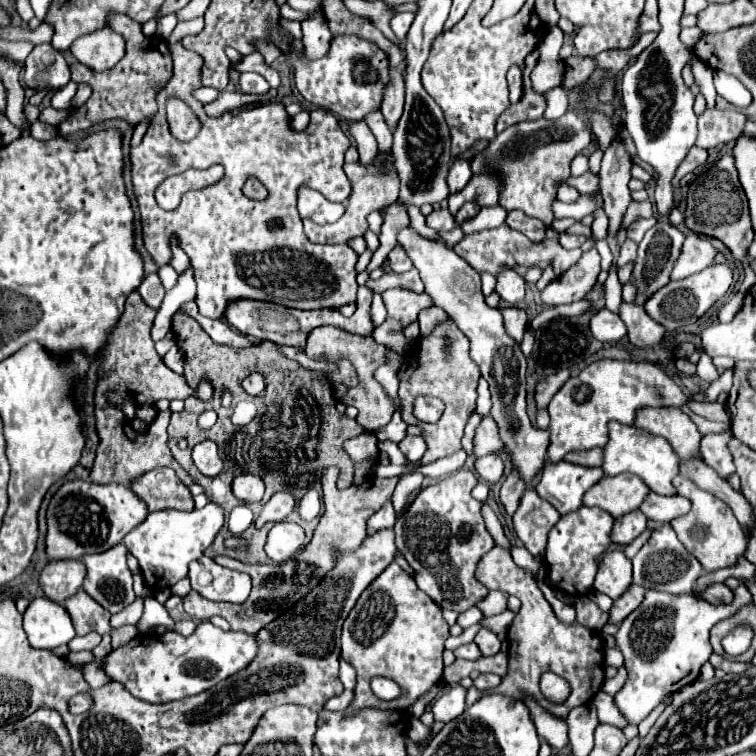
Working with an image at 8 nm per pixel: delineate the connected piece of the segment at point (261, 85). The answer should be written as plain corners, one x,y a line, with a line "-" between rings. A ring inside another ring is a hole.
244,72
244,74
240,74
240,90
246,94
266,94
270,90
270,86
260,74

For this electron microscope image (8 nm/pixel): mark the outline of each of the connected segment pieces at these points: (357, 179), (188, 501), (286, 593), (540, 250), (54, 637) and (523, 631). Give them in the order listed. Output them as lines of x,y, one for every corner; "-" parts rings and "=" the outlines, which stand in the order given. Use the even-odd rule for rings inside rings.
376,154
376,158
370,162
368,166
362,166
360,162
352,162
348,164
348,178
352,182
352,196
348,198
346,204
346,214
336,222
336,224
328,224
328,226
318,226
318,224
304,224
304,232
312,242
318,244
344,244
354,236
364,236
364,232
368,230
368,222
366,216
374,210
386,208
388,204
392,204
398,198
398,190
400,190
400,178
396,174
394,162
392,162
392,154
=
156,468
134,478
130,490
148,504
150,512
168,508
190,512
194,508
190,490
178,480
172,468
=
368,476
368,480
362,482
360,486
352,484
344,490
338,490
336,486
324,488
324,506
326,506
324,516
320,518
312,540
304,546
304,550
300,550
300,554
292,556
288,562
270,566
270,564
244,564
240,560
222,555
214,558
214,561
221,566
250,574
252,594
244,604
210,602
196,594
196,596
184,598
184,610
188,612
188,616
192,620
208,620
212,616
222,616
224,620
228,620
232,630
240,630
240,632
248,632
248,634
258,632
268,622
272,622
280,612
290,608
302,596
306,596
320,582
320,578
334,566
332,548
352,552
364,542
368,518
392,496
396,482
398,482
398,478
380,480
380,478
=
502,224
494,230
482,230
482,232
474,232
470,236
464,236
464,240
460,240
454,246
454,252
460,254
472,268
476,268
478,272
490,272
490,274
498,274
500,266
508,264
508,266
538,266
542,262
550,262
556,276
560,276
562,272
566,272
570,266
574,266
582,254
580,248
576,250
566,250
558,244
558,240
544,240
544,242
530,242
524,234
512,230
508,224
=
34,598
24,612
24,632
32,648
52,650
68,644
76,632
66,608
48,598
=
494,546
488,554
484,554
484,558
478,562
476,578
488,590
500,590
500,592
520,598
522,608
520,608
520,614
514,618
512,626
508,628
508,658
510,658
510,662
508,662
506,678
502,680
502,684
498,688
488,691
479,692
475,686
472,686
467,691
466,705
471,706
480,697
492,693
504,694
504,696
518,698
518,700
524,700
528,694
532,694
532,698
536,698
536,702
540,702
540,706
544,706
544,710
548,710
550,714
556,714
556,718
568,718
572,708
588,704
596,696
596,692
602,688
602,682
604,682
602,636
580,624
562,624
556,618
552,606
542,596
540,588
536,586
534,574
516,566
510,556
510,550
506,550
502,546
-
544,670
552,670
554,674
558,674
570,682
572,694
566,704
556,706
540,694
538,680
534,680
534,678
540,678
540,674

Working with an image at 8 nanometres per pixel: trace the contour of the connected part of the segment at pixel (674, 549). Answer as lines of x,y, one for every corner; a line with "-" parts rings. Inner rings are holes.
664,524
662,528
656,528
648,542
638,550
638,554
632,558
634,564
634,584
652,588
652,590
662,590
670,594
684,594
692,592
698,576
702,574
700,562
682,546
674,530

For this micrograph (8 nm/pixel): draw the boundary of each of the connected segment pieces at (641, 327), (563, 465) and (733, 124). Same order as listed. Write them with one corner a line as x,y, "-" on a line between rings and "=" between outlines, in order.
622,302
618,308
618,316
628,322
628,338
634,346
646,348
660,342
666,334
666,328
652,320
642,306
=
546,462
536,486
540,498
548,500
560,514
574,512
582,506
584,492
604,476
602,468
586,468
570,462
=
706,110
698,118
698,148
714,148
718,144
734,142
746,124
746,116
728,110

